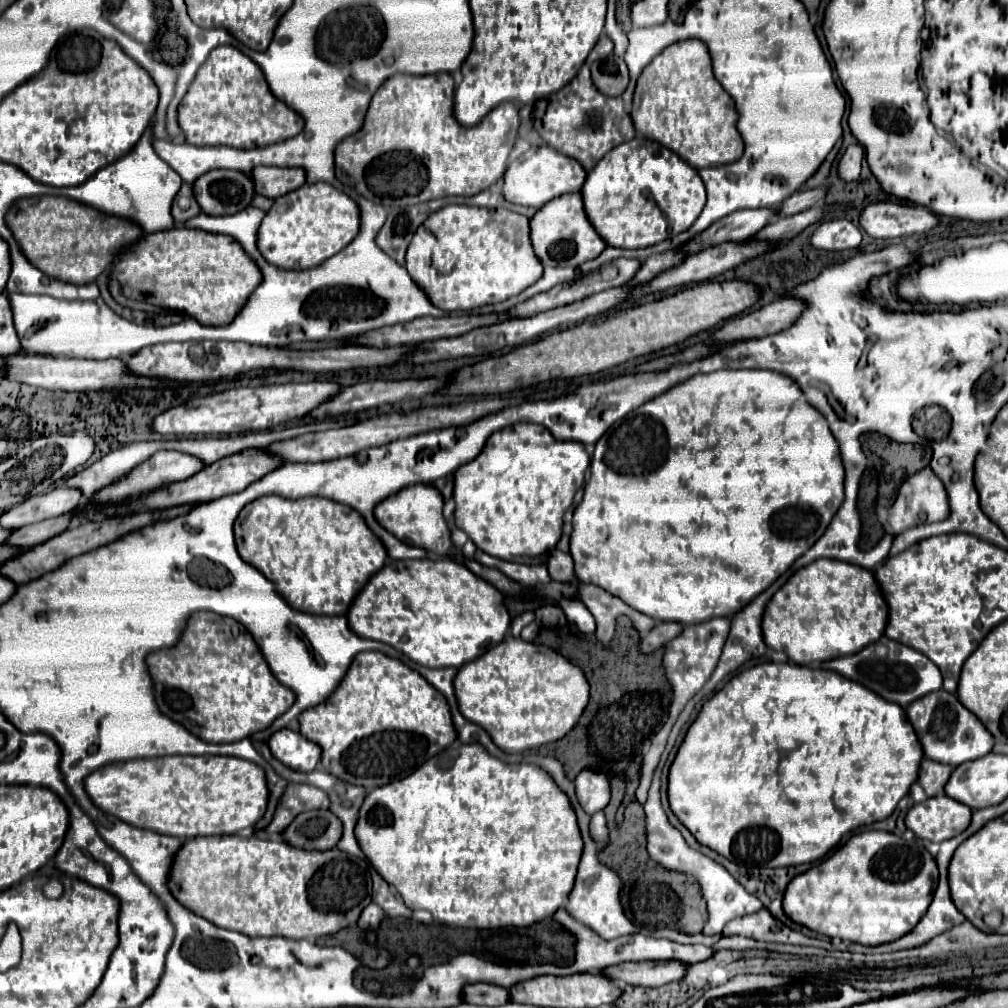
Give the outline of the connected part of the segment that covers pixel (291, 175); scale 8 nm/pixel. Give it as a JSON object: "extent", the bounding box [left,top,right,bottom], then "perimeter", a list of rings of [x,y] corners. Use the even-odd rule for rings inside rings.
{"extent":[250,167,306,199],"perimeter":[[[256,167],[250,173],[256,193],[276,199],[302,187],[306,183],[306,175],[298,167]]]}

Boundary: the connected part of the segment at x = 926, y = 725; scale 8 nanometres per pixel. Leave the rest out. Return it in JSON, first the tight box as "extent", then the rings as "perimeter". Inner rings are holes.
{"extent":[906,689,994,767],"perimeter":[[[940,689],[940,691],[934,691],[932,695],[924,695],[924,697],[916,699],[906,709],[906,715],[918,735],[924,757],[928,757],[932,761],[956,767],[960,763],[984,757],[986,753],[990,753],[990,749],[994,745],[992,735],[986,731],[986,727],[980,723],[980,719],[976,715],[972,715],[958,701],[958,697],[948,691]]]}

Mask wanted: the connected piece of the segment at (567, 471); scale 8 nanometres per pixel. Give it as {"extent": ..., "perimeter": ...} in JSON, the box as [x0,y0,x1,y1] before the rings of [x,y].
{"extent":[454,423,590,563],"perimeter":[[[518,423],[492,433],[482,453],[454,471],[454,521],[484,553],[518,563],[544,563],[562,533],[562,515],[582,489],[590,457],[582,443],[556,441],[546,427]]]}

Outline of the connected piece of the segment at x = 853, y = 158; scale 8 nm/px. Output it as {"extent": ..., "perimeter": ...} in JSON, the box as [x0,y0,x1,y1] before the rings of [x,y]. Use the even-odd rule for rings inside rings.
{"extent":[838,145,864,183],"perimeter":[[[850,145],[846,149],[846,153],[842,155],[842,159],[838,161],[838,177],[846,183],[850,183],[852,179],[858,179],[860,175],[860,163],[862,163],[862,155],[864,155],[864,149],[862,145]]]}

